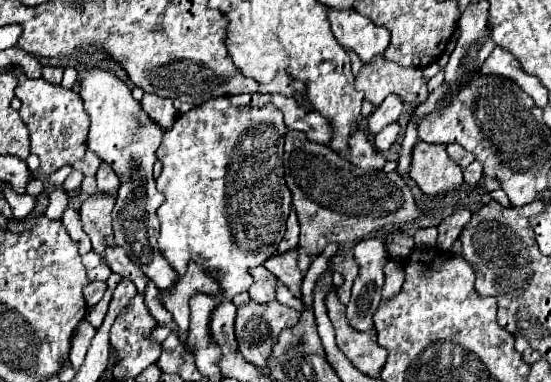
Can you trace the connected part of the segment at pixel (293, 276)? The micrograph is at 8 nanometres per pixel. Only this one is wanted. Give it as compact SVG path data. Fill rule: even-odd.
M298 247L290 251L290 255L272 255L272 259L268 259L264 265L266 269L278 277L280 281L286 283L286 287L298 297L300 291L300 283L302 283L302 271L298 267Z

